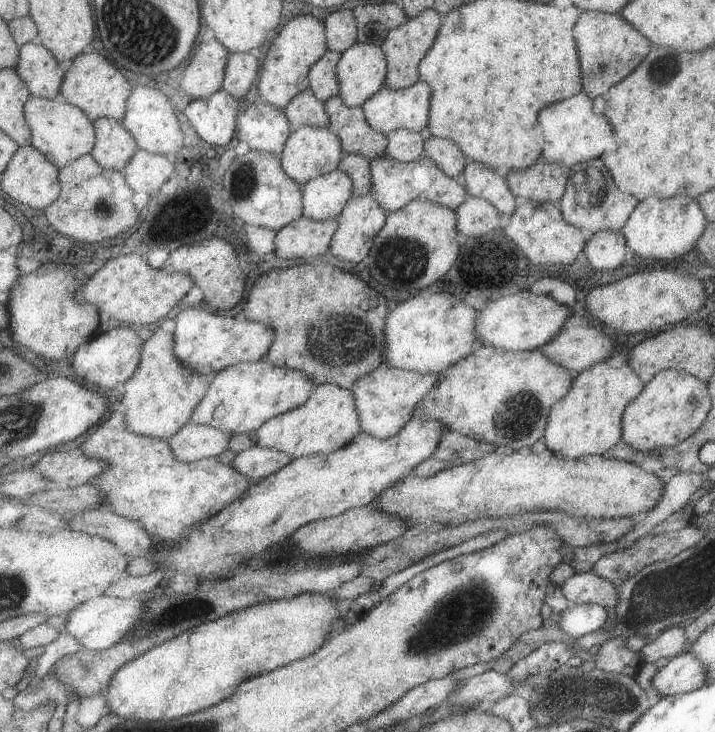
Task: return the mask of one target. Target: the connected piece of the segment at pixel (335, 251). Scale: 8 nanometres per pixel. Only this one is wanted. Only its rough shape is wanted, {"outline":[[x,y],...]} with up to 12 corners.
{"outline":[[373,192],[354,196],[331,246],[363,262],[388,214]]}

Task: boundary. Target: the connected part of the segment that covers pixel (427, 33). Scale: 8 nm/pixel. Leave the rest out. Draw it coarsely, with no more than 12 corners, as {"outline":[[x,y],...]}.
{"outline":[[423,10],[385,38],[385,87],[418,82],[418,65],[440,31]]}

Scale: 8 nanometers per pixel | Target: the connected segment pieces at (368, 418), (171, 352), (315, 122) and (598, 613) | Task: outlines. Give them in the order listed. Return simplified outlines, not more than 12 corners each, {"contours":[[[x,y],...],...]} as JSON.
{"contours":[[[384,361],[351,389],[363,432],[396,436],[439,374]],[[157,328],[120,401],[132,432],[171,441],[212,377]],[[309,88],[285,110],[292,131],[330,128],[326,102]],[[595,604],[569,605],[557,626],[573,639],[599,630],[607,612]]]}

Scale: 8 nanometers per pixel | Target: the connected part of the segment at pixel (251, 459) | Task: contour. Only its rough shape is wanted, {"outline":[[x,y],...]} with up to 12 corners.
{"outline":[[256,445],[230,464],[254,483],[294,459]]}

